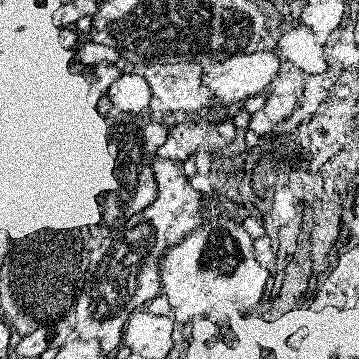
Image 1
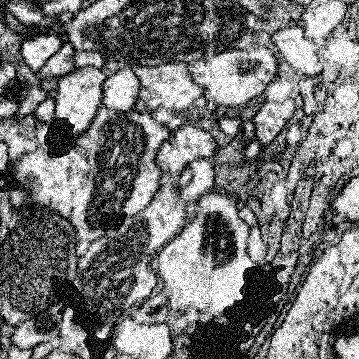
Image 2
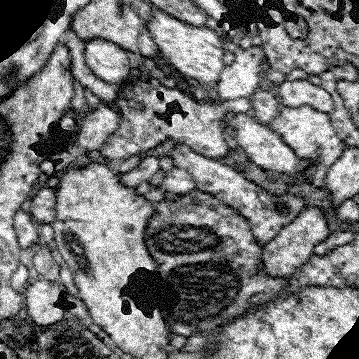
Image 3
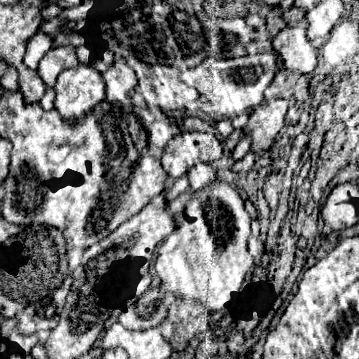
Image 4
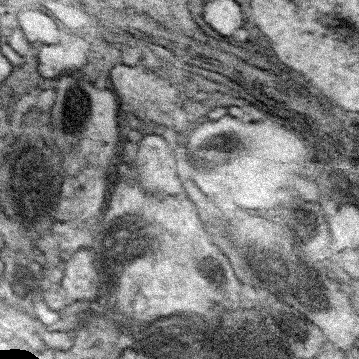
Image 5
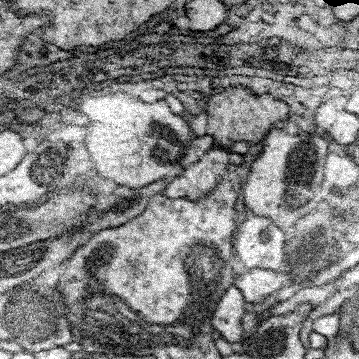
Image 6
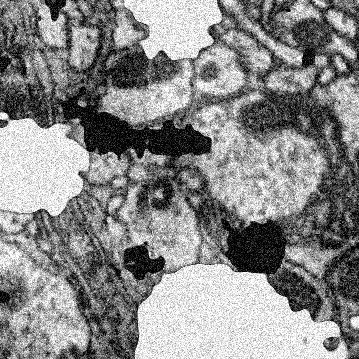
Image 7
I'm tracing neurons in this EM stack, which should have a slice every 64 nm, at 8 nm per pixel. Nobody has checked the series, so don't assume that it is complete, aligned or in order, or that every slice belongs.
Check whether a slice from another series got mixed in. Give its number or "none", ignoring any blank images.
3

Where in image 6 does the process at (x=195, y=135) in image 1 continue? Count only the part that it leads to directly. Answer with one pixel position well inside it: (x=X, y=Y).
(x=197, y=180)

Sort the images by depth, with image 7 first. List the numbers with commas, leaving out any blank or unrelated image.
7, 6, 5, 4, 2, 1

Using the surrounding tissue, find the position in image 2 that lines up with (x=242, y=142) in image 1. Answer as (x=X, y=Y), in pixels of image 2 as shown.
(x=247, y=142)

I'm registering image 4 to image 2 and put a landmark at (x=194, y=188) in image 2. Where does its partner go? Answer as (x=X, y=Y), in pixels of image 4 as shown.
(x=198, y=185)

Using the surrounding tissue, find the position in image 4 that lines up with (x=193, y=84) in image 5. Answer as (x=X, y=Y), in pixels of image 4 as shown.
(x=274, y=180)

